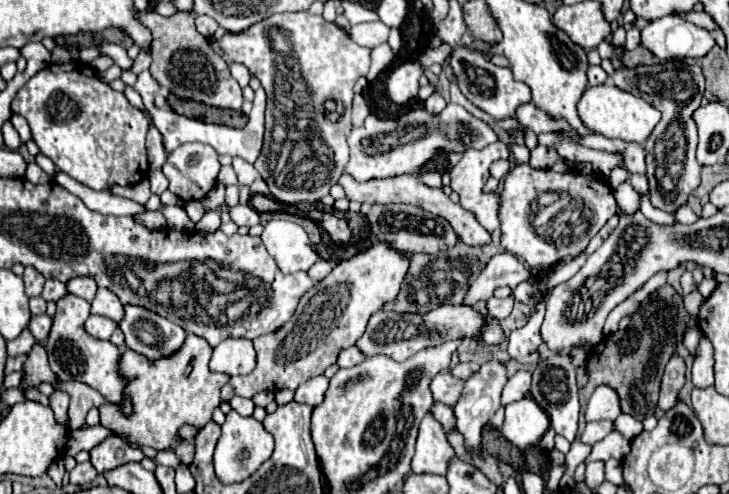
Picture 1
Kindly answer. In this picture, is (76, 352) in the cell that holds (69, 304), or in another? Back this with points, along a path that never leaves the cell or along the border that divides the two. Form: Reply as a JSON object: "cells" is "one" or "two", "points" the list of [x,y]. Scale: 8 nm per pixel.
{"cells":"one","points":[[70,328]]}

